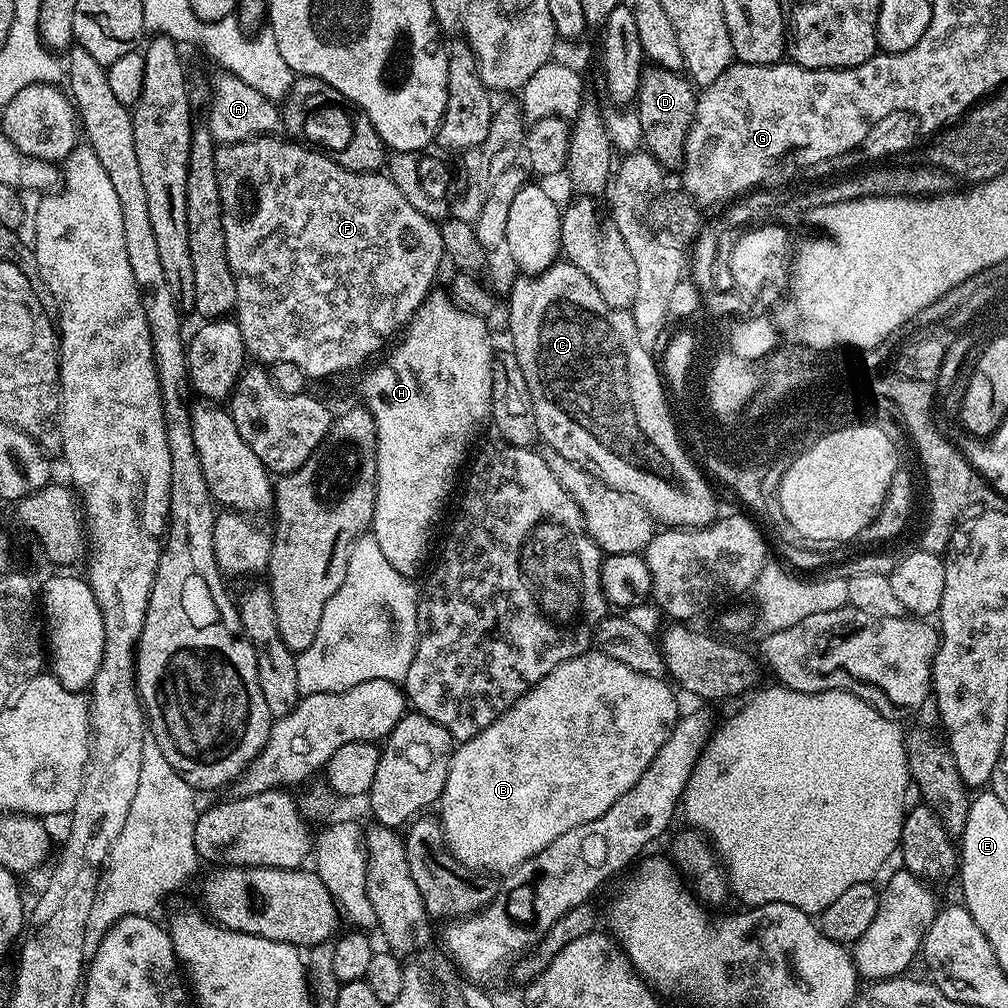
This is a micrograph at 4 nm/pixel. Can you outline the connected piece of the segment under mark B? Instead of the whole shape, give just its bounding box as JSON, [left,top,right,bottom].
[438,650,682,874]

